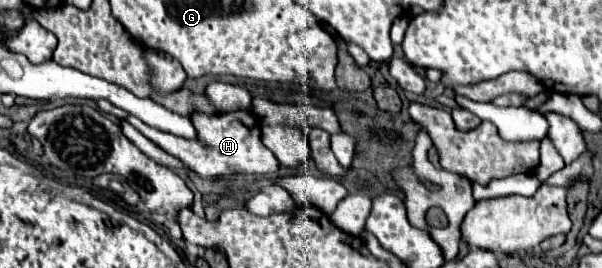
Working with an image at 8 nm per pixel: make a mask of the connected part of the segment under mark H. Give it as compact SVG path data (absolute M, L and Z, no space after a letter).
M229 112L229 114L219 114L219 116L205 116L205 114L193 114L193 126L197 128L197 140L187 140L187 138L177 138L173 134L165 134L157 128L145 126L139 118L127 116L125 118L133 128L137 128L145 138L149 138L153 144L161 146L165 152L171 152L177 160L185 164L187 170L197 172L201 178L213 180L215 176L221 174L273 174L279 168L277 158L263 146L261 142L261 128L257 118L247 112Z

